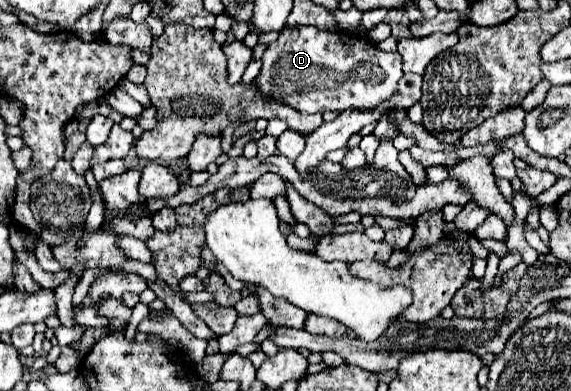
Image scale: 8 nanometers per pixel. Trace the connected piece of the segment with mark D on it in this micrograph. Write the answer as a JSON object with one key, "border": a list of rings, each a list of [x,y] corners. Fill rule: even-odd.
{"border":[[[313,25],[285,27],[263,57],[259,75],[253,81],[255,91],[279,105],[289,105],[299,113],[325,113],[361,109],[371,111],[383,105],[397,91],[403,75],[399,53],[385,53],[359,35],[345,31],[319,31]]]}

